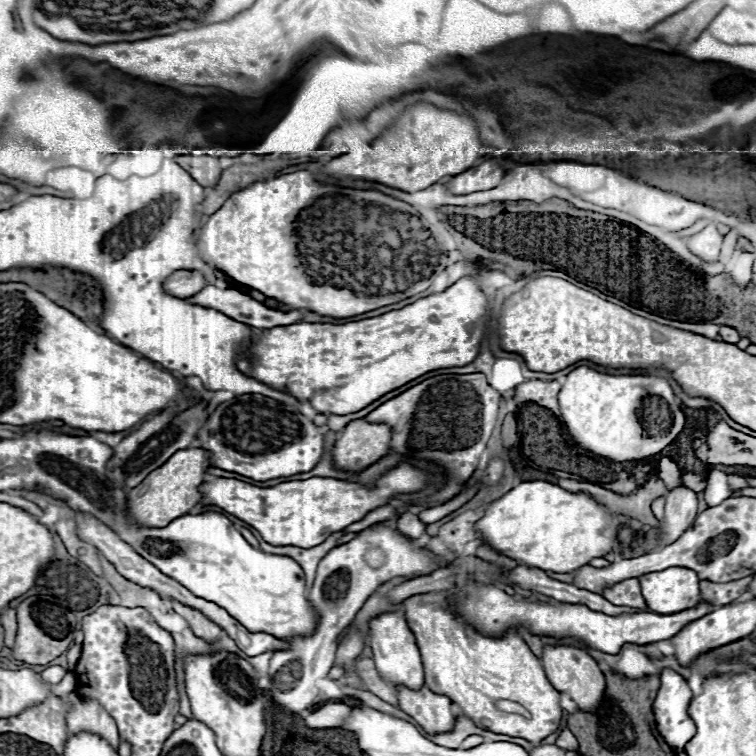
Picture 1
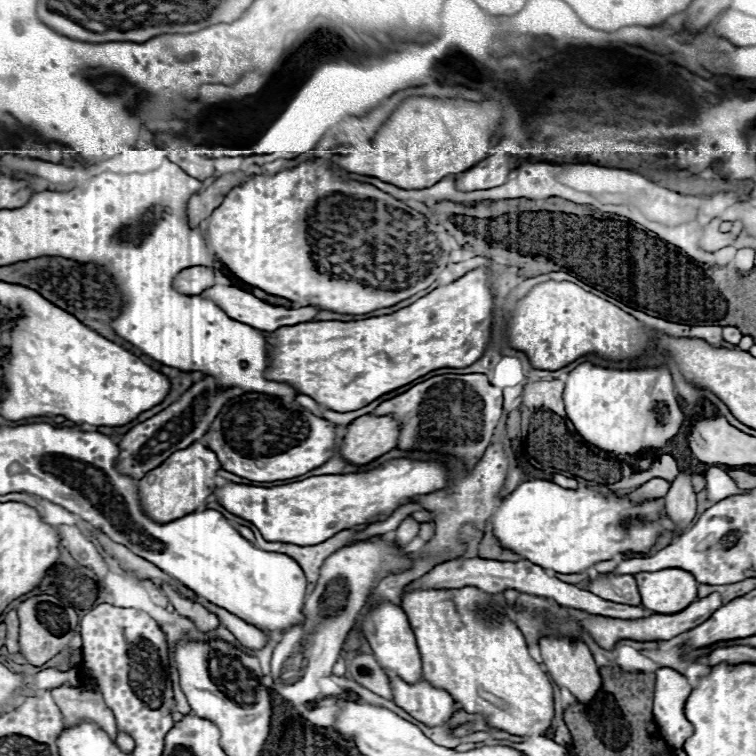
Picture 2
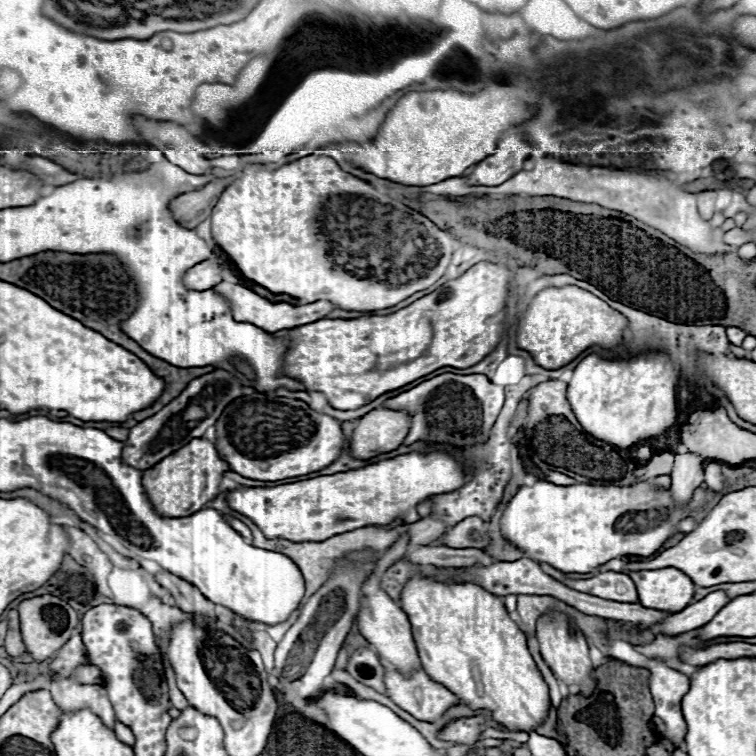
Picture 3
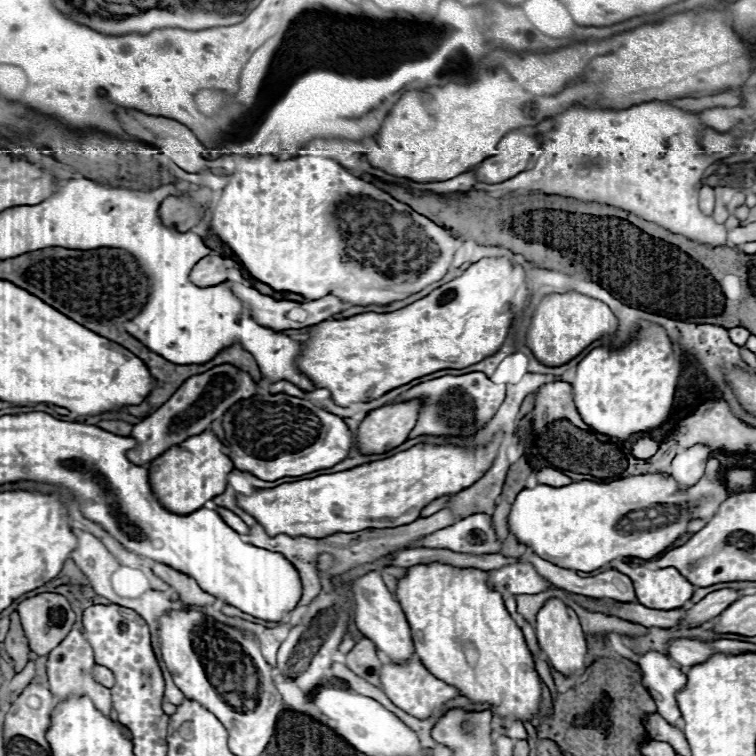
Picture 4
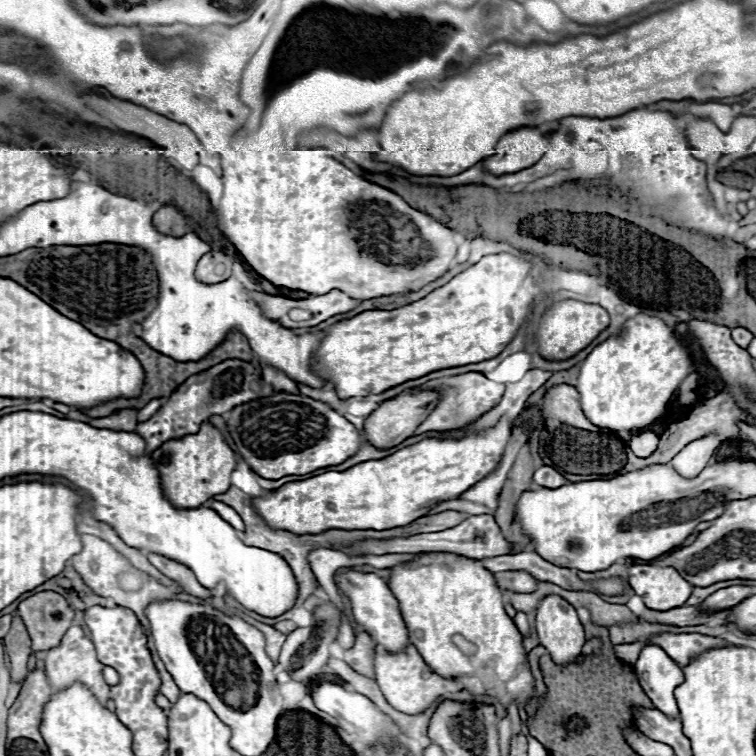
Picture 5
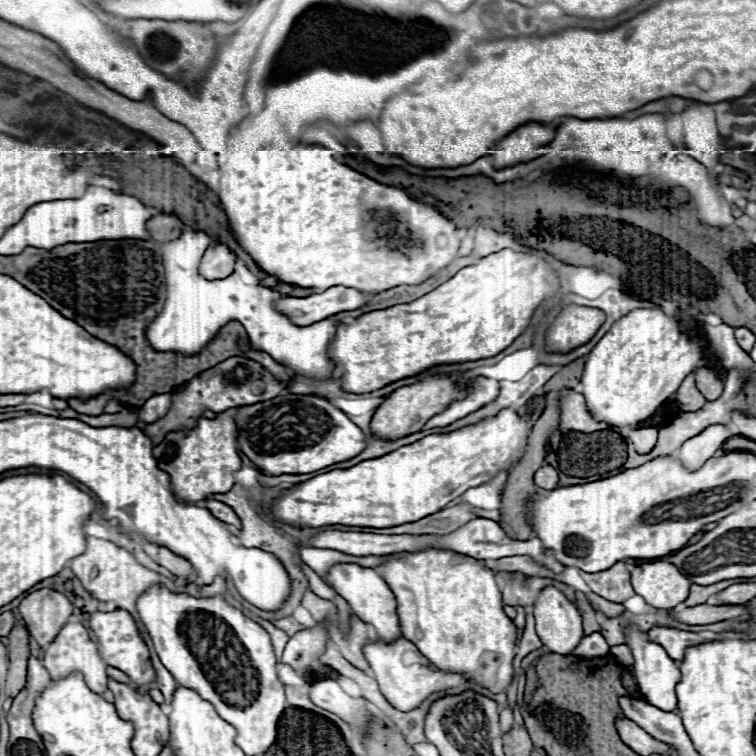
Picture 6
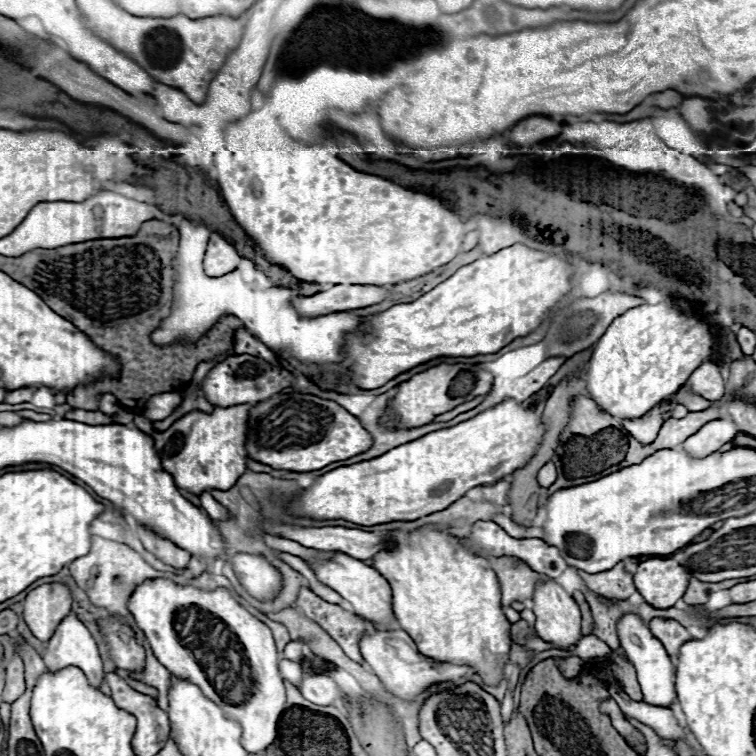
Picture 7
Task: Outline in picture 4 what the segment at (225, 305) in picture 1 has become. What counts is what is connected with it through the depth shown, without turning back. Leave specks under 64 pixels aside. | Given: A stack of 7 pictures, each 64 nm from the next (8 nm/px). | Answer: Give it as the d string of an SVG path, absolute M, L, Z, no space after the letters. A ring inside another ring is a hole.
M230 284L232 292L246 304L248 308L248 314L262 326L266 328L272 328L276 332L280 330L288 330L288 328L306 328L306 326L312 326L312 324L318 324L322 320L328 320L330 316L334 316L336 312L342 312L346 308L350 308L350 304L338 300L336 296L324 296L320 300L312 300L312 302L304 302L304 304L298 304L298 302L290 302L290 300L274 300L270 296L264 296L260 294L258 290L254 288L246 288L242 284Z

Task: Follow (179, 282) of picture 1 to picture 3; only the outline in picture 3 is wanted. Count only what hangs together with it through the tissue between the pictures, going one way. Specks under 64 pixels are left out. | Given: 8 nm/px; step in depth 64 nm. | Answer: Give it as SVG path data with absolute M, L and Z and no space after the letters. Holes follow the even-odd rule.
M210 258L206 262L200 262L200 264L192 266L186 272L186 276L182 278L182 282L186 284L186 288L194 288L198 292L210 290L218 282L222 282L222 270L224 270L224 266L216 258Z

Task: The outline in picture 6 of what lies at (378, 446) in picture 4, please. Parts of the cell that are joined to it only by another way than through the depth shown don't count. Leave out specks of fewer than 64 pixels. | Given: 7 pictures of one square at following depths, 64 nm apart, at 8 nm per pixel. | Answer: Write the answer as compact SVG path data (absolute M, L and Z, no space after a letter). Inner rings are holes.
M450 374L450 376L432 376L424 382L412 384L412 386L404 386L398 388L396 392L392 392L382 406L374 412L372 420L370 420L370 430L374 436L378 436L380 440L398 440L404 438L408 434L418 432L426 420L430 420L434 414L442 412L456 396L454 392L454 378L458 374Z

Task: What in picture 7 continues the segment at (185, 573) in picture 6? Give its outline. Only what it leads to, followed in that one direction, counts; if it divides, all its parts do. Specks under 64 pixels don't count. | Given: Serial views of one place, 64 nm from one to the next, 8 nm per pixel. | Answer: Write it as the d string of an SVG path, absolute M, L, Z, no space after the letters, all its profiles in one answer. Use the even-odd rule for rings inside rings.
M138 526L138 536L140 536L144 548L148 552L152 552L156 558L160 558L164 564L178 568L178 570L188 568L190 554L180 550L178 546L174 546L170 540L164 540L158 534L154 534L154 532L150 532L148 528L142 528L142 526Z

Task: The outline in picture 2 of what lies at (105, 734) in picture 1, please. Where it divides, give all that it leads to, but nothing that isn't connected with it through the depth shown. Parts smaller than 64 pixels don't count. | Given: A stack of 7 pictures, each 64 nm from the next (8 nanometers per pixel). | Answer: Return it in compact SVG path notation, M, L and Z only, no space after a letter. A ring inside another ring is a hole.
M54 688L52 696L60 706L66 724L80 724L82 720L94 720L112 740L116 740L116 720L112 710L104 704L102 696L88 688Z

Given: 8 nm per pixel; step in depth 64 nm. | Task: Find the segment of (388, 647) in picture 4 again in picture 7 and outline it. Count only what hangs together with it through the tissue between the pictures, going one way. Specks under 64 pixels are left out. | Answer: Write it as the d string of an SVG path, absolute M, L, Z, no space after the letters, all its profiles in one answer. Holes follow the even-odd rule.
M336 552L336 556L332 560L326 560L326 562L320 562L320 564L310 564L310 568L316 572L316 576L318 576L318 580L322 584L330 586L344 600L348 600L358 616L362 616L368 622L382 624L384 630L394 628L394 624L392 624L394 622L392 590L390 590L388 582L372 566L366 566L362 560L356 560L356 558L348 556L348 554Z

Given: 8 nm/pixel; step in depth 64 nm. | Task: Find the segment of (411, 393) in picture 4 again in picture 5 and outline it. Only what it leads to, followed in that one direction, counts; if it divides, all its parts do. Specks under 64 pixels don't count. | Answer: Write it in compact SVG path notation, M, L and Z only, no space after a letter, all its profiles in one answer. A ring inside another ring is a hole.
M466 372L460 376L430 380L424 386L418 386L416 390L436 390L440 394L440 400L434 406L434 410L430 412L430 416L416 428L416 434L422 434L422 432L430 432L430 430L434 430L434 432L460 430L462 426L472 424L474 420L478 420L478 416L490 412L490 408L494 408L494 404L498 404L498 400L502 400L504 386L488 380L480 372Z

